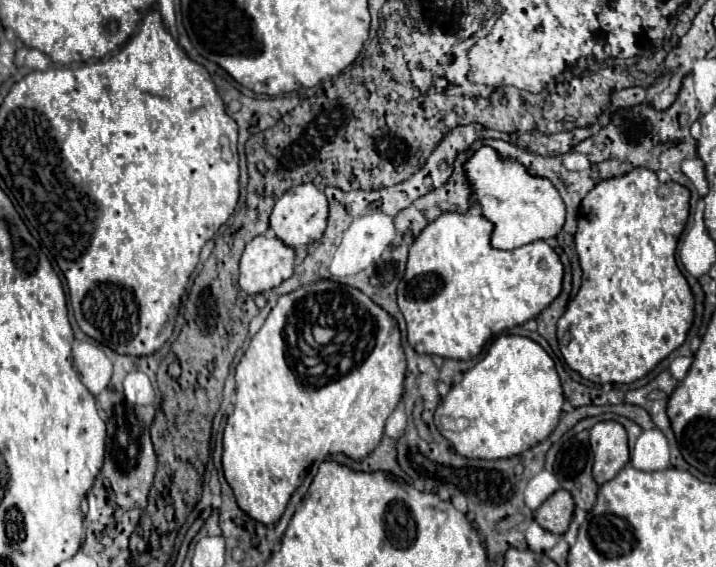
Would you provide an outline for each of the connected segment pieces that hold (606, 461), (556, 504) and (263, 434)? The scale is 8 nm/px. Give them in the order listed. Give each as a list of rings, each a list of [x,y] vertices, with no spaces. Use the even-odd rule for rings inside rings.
[[[597,422],[591,428],[591,450],[595,456],[593,478],[597,484],[605,484],[629,462],[627,432],[619,422]]]
[[[557,490],[535,510],[535,522],[553,534],[563,534],[571,522],[573,508],[571,494],[567,490]]]
[[[317,280],[317,282],[311,282],[311,284],[299,288],[299,290],[291,292],[291,294],[281,296],[277,306],[271,310],[271,314],[267,316],[265,324],[261,326],[261,330],[251,338],[249,348],[245,350],[245,354],[239,360],[237,370],[235,370],[237,400],[235,400],[235,406],[233,406],[233,414],[227,418],[225,432],[223,432],[223,472],[225,472],[227,484],[235,492],[237,506],[249,518],[253,518],[253,520],[257,520],[257,522],[261,522],[265,526],[275,524],[281,518],[281,514],[285,512],[287,502],[291,500],[291,494],[303,482],[303,476],[306,476],[308,471],[310,472],[315,460],[321,462],[321,460],[325,460],[331,454],[345,454],[349,458],[353,458],[353,460],[367,458],[377,448],[377,444],[381,442],[385,420],[391,416],[391,412],[395,410],[395,406],[399,404],[399,400],[403,396],[405,370],[407,370],[405,352],[401,348],[401,336],[399,336],[397,324],[391,320],[391,316],[385,310],[381,310],[375,302],[371,302],[363,292],[359,292],[355,288],[349,288],[349,286],[343,286],[339,282],[333,282],[333,280]],[[321,314],[327,318],[329,326],[335,330],[333,340],[329,344],[325,344],[325,346],[317,344],[313,334],[311,334],[313,326],[317,324],[317,316],[321,316]]]

